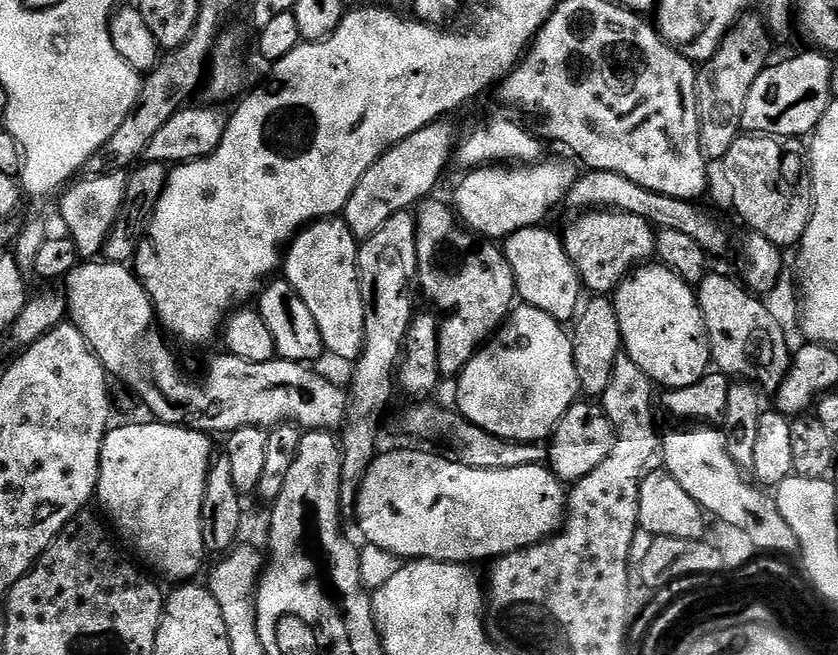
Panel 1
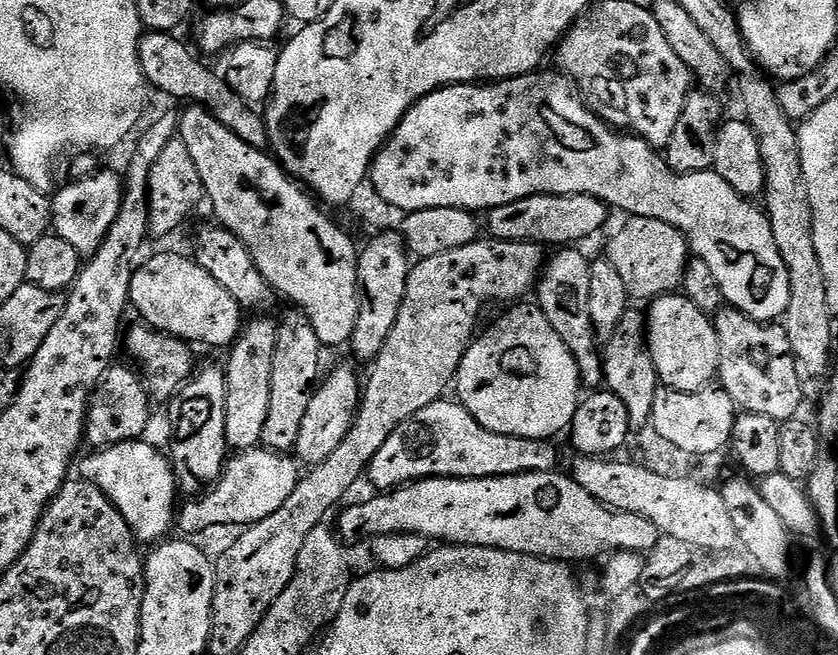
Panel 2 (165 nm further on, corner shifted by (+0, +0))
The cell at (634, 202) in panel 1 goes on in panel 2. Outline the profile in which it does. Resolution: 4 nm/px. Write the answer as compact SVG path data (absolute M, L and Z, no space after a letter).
M538 194L530 198L518 198L518 202L506 202L506 206L494 206L487 209L487 235L494 240L506 242L530 242L545 246L576 246L587 236L600 232L608 220L610 209L607 204L594 196L570 194Z

